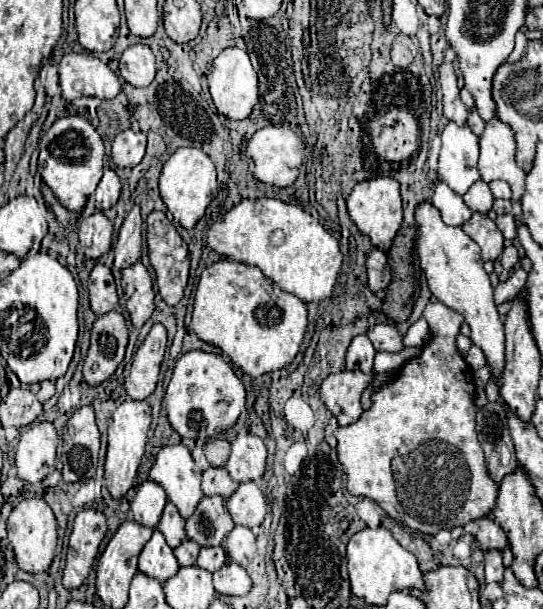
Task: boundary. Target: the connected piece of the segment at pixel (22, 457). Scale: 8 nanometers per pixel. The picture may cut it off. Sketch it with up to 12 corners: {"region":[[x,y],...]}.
{"region":[[50,422],[22,432],[18,478],[42,482],[56,468],[58,434]]}

